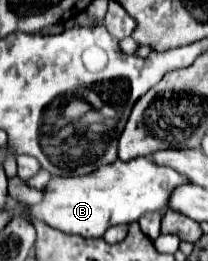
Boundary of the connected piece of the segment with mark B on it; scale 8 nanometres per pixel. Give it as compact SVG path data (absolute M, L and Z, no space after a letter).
M136 158L130 162L116 160L84 176L52 176L44 188L42 202L28 208L32 218L66 234L100 238L110 226L136 222L144 212L164 210L168 206L168 194L172 194L170 190L184 182L188 180L180 178L174 170L156 166L148 158Z

